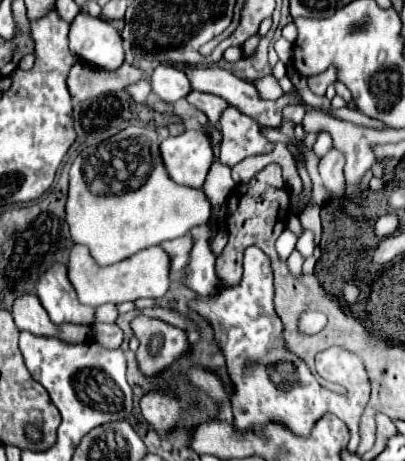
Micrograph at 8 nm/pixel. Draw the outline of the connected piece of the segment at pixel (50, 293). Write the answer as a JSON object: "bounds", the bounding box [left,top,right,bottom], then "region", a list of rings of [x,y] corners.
{"bounds":[37,266,95,326],"region":[[[51,266],[51,270],[39,278],[37,296],[41,296],[41,304],[53,324],[95,326],[95,308],[81,306],[65,266]]]}

